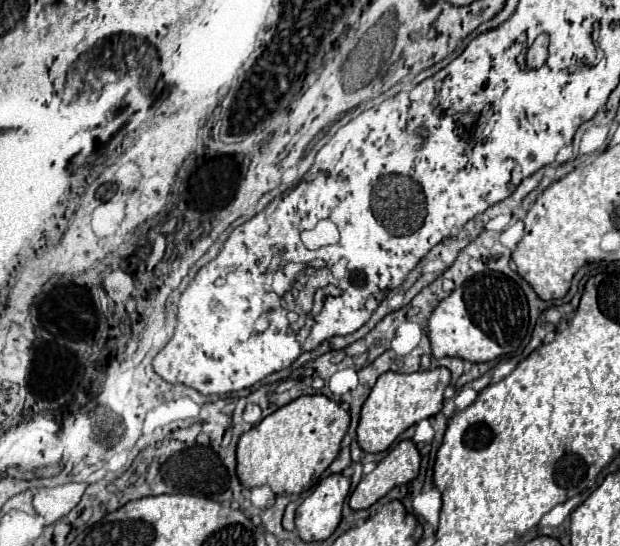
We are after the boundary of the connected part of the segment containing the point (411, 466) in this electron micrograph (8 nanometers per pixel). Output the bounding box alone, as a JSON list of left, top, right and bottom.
[350,440,420,510]

